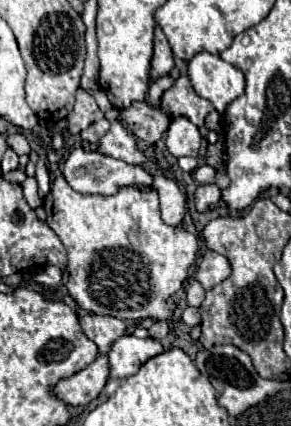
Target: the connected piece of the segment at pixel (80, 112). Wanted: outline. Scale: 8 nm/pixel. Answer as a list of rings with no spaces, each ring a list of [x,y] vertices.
[[[78,89],[74,111],[66,117],[66,121],[68,121],[68,133],[76,135],[82,129],[86,129],[88,125],[92,125],[94,121],[102,119],[102,117],[104,117],[104,113],[98,109],[98,105],[92,99],[92,95],[88,91],[84,91],[84,89]]]

